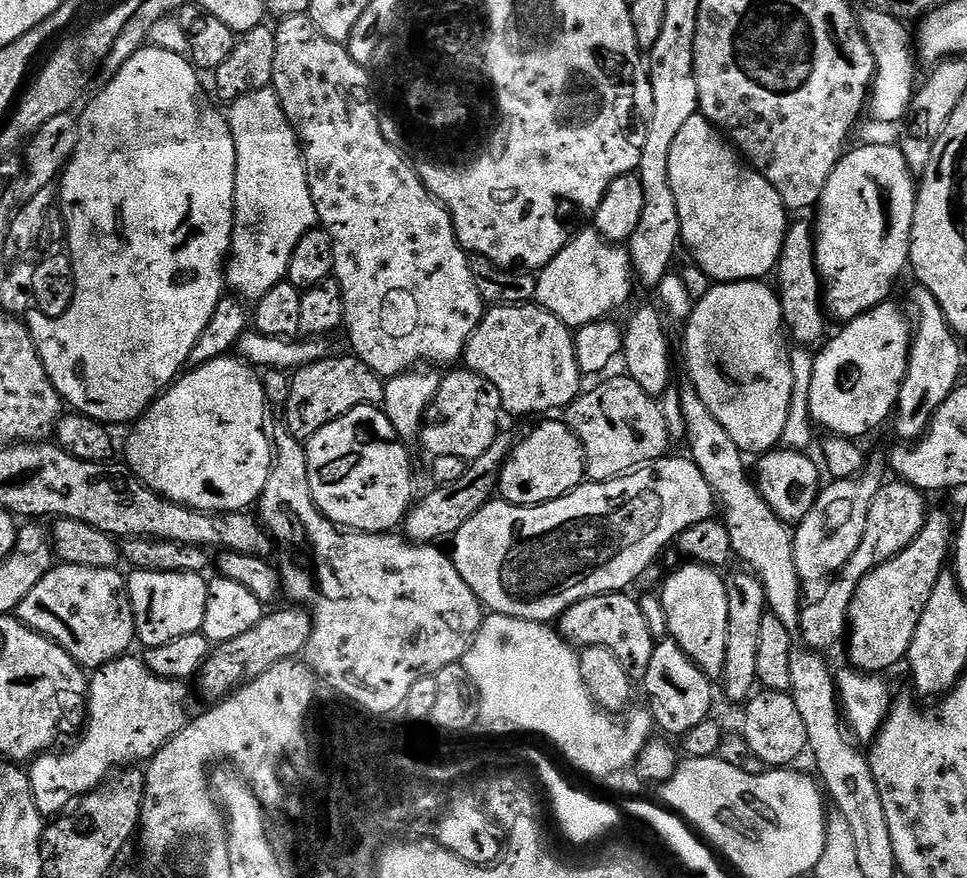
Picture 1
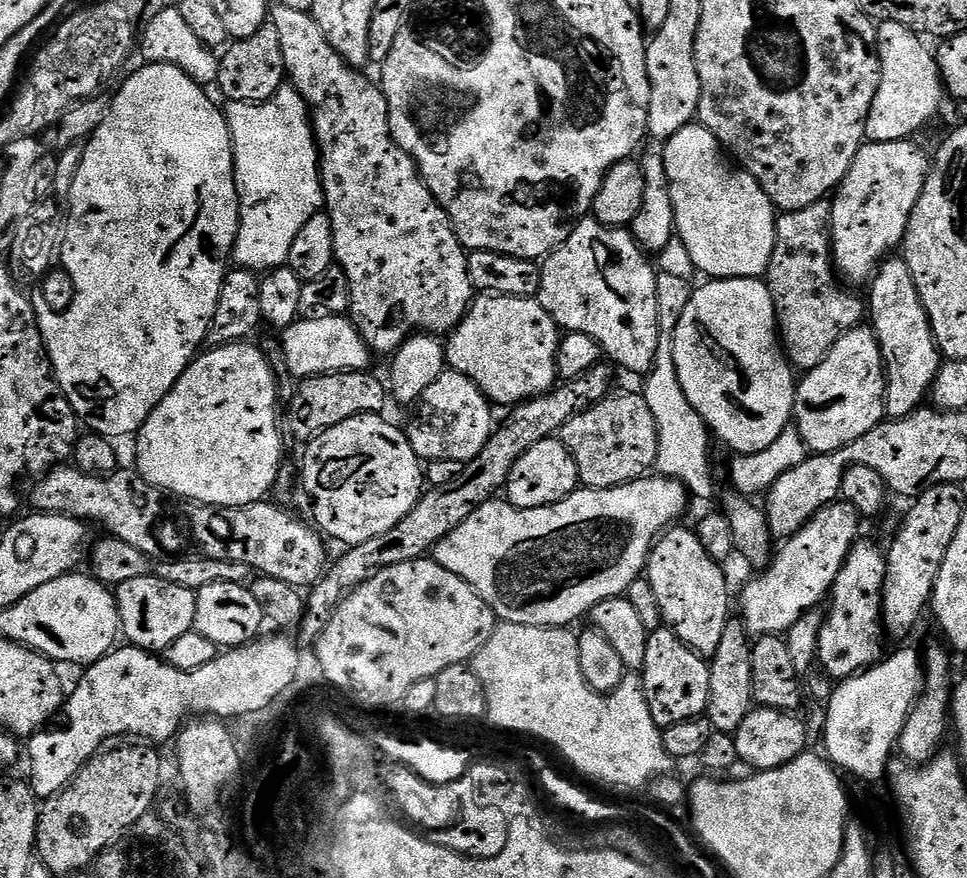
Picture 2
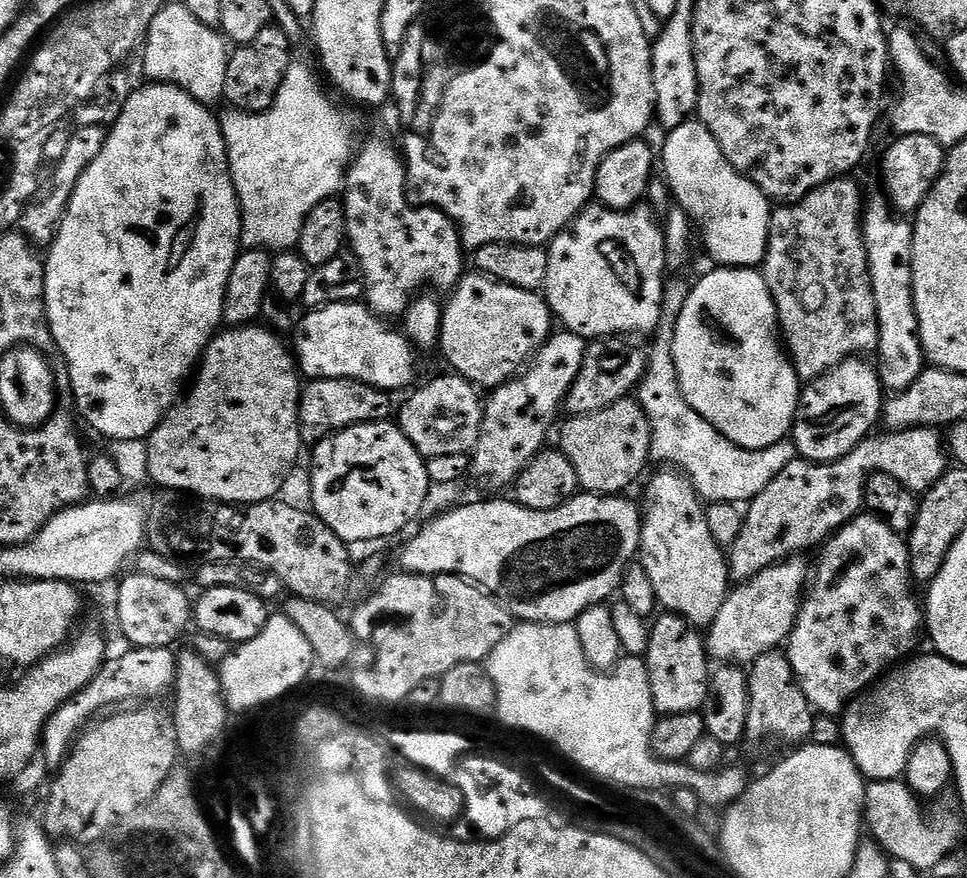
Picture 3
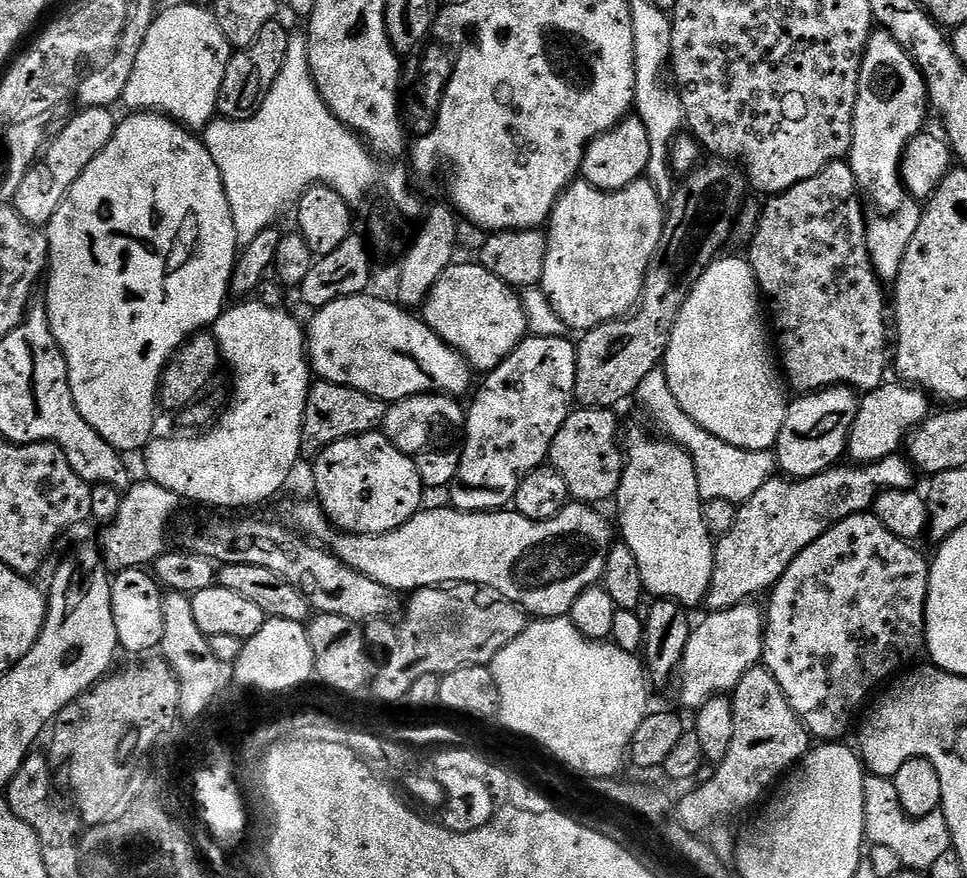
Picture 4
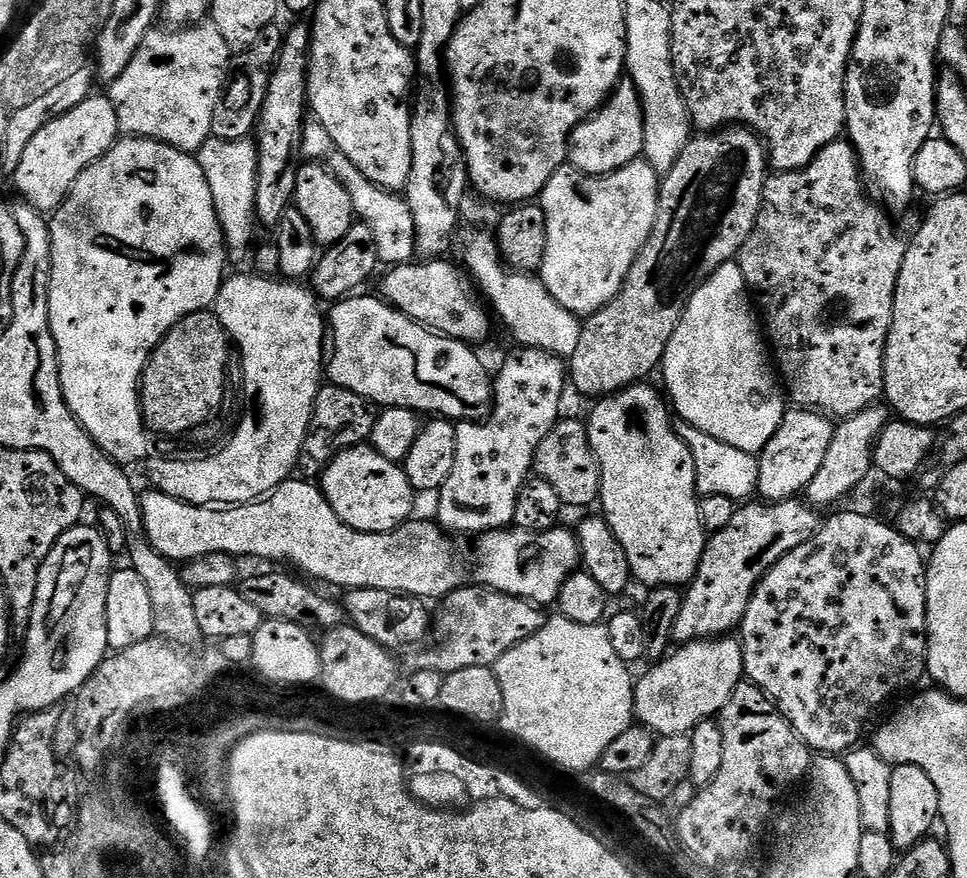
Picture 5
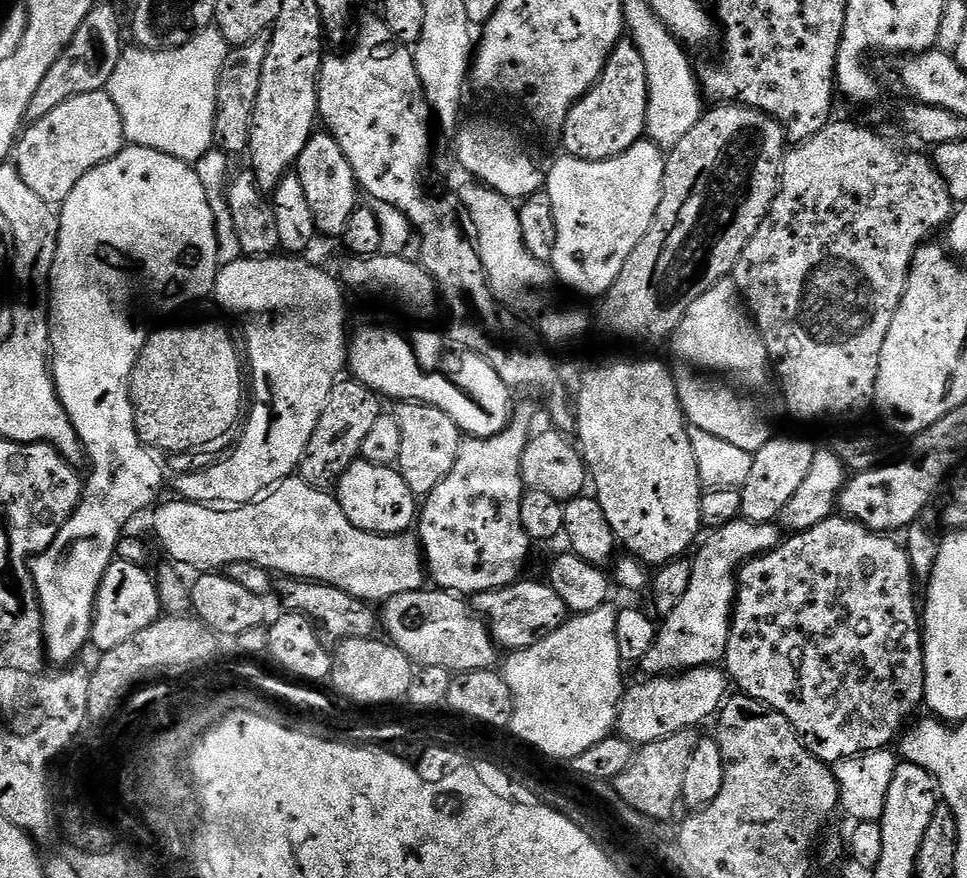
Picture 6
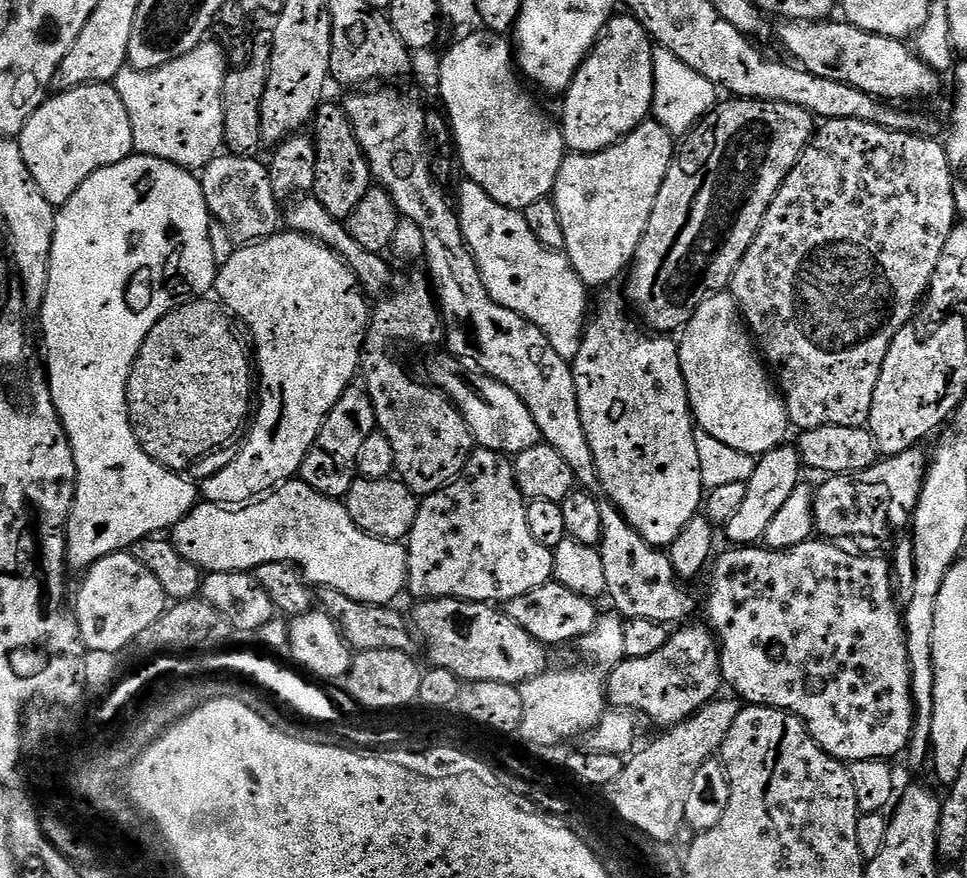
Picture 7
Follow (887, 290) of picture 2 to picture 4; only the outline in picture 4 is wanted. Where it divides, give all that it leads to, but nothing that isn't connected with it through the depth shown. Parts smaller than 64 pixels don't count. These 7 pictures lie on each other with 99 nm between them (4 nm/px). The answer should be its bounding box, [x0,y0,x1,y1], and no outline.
[846,30,930,285]

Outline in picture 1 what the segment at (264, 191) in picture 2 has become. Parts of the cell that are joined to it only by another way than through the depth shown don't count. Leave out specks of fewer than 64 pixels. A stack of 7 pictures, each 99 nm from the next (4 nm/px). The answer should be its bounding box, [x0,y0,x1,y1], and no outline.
[230,90,314,302]

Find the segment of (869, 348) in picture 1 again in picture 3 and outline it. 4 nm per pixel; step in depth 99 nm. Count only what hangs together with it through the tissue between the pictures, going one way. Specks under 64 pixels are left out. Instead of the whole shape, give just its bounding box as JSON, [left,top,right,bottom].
[790,359,882,464]

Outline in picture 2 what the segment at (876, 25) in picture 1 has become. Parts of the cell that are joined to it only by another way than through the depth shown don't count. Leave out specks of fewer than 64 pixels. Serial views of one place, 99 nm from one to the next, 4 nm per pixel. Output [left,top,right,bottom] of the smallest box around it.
[865,21,946,142]

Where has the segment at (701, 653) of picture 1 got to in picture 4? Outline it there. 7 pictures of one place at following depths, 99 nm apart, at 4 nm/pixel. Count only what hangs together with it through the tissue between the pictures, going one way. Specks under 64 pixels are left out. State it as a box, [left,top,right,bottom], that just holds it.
[614,436,716,610]

